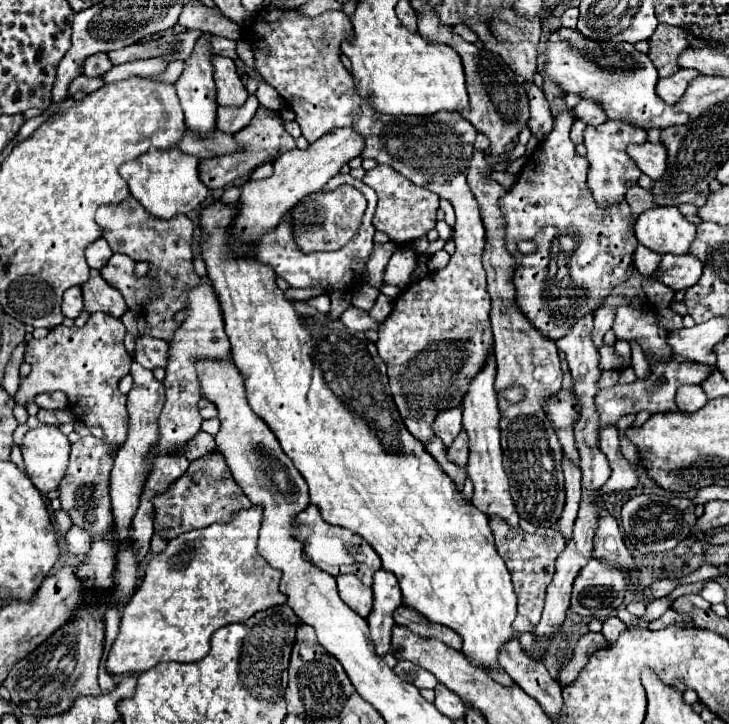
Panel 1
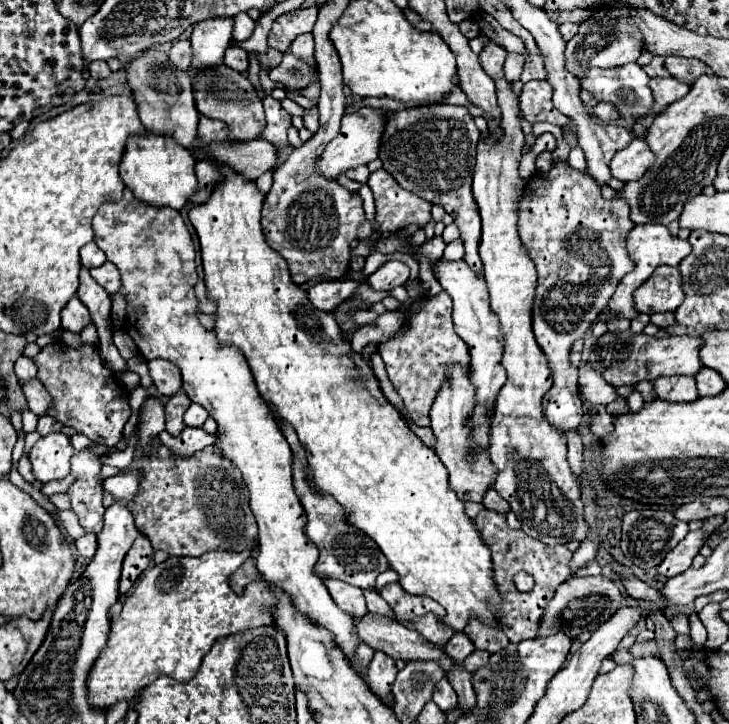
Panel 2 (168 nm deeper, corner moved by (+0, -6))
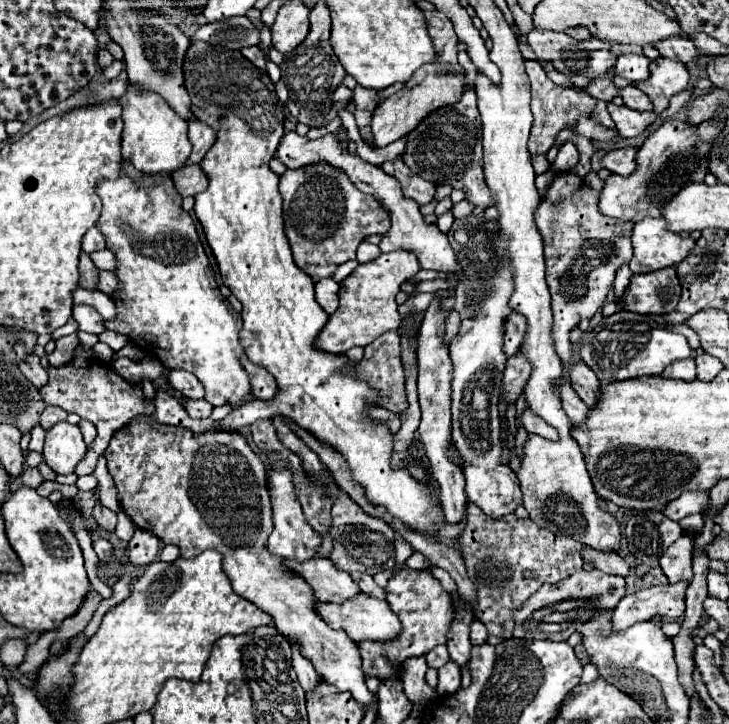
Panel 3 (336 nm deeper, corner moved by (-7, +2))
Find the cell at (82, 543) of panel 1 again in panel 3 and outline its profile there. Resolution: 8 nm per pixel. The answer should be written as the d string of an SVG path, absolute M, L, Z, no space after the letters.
M98 537L98 539L94 541L94 551L96 551L96 555L100 557L100 561L108 561L108 559L112 557L114 547L112 547L112 543L110 543L110 541L106 541L106 539Z

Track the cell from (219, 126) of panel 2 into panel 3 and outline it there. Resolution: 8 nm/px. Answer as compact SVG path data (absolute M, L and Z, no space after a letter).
M190 119L188 139L192 143L192 153L190 153L188 161L186 161L186 165L194 165L194 163L200 163L202 157L206 155L206 151L214 145L216 135L214 135L214 129L206 127L204 123L200 123L196 119Z

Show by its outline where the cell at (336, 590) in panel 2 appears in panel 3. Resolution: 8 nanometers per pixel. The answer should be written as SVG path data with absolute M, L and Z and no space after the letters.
M312 557L302 563L296 559L284 559L284 567L300 575L310 585L316 601L342 603L360 593L352 577L346 571L336 569L330 559Z

